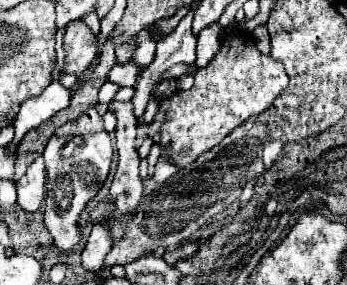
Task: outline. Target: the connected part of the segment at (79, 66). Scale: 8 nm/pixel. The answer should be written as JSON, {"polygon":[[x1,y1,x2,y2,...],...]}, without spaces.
{"polygon":[[71,22,63,34,65,74,81,74,89,68,96,54,96,37,85,22]]}

